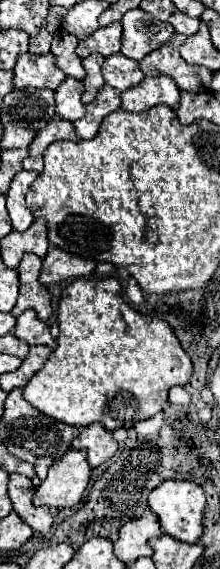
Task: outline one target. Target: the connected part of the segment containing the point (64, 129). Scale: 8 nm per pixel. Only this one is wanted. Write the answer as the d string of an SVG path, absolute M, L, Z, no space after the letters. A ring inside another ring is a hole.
M56 114L48 122L48 126L44 126L36 134L34 142L28 148L30 150L30 156L22 162L24 170L36 170L36 172L40 172L42 170L42 154L56 140L78 140L78 134L74 130L74 124L68 122L68 120L64 120L60 114Z

